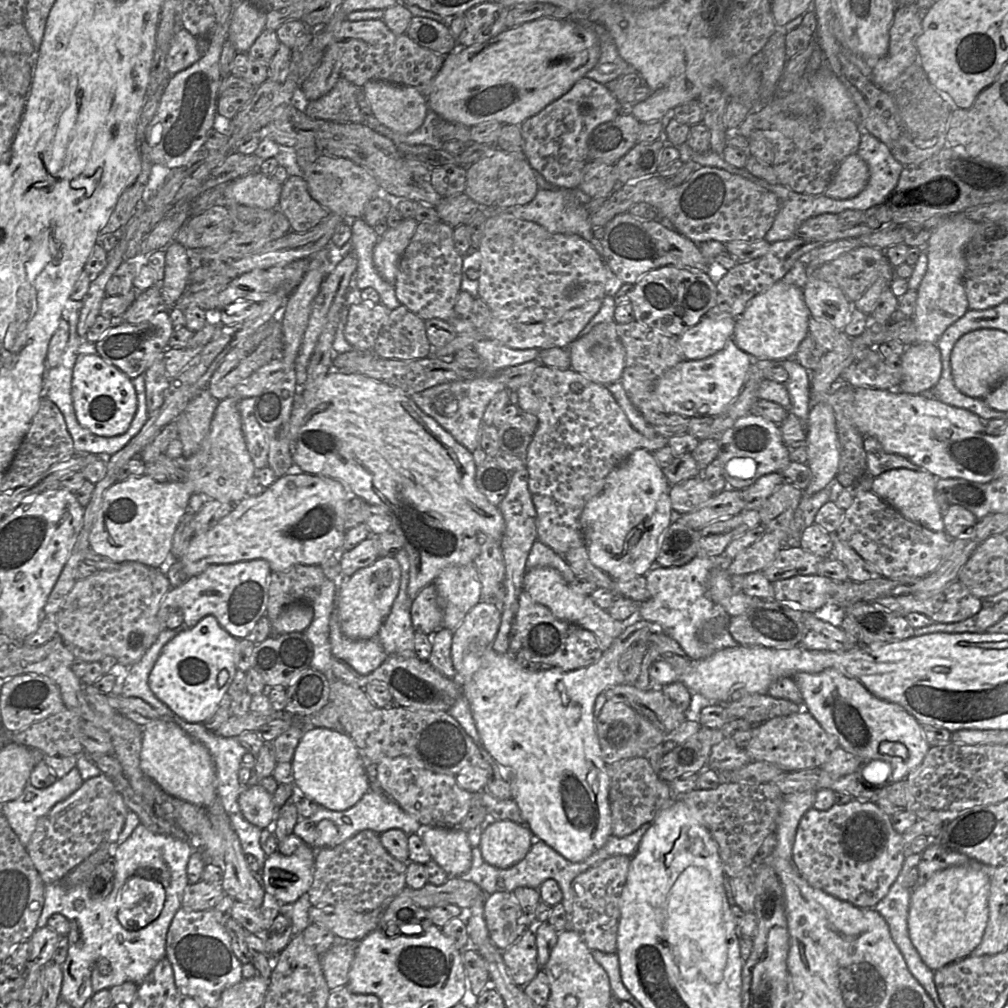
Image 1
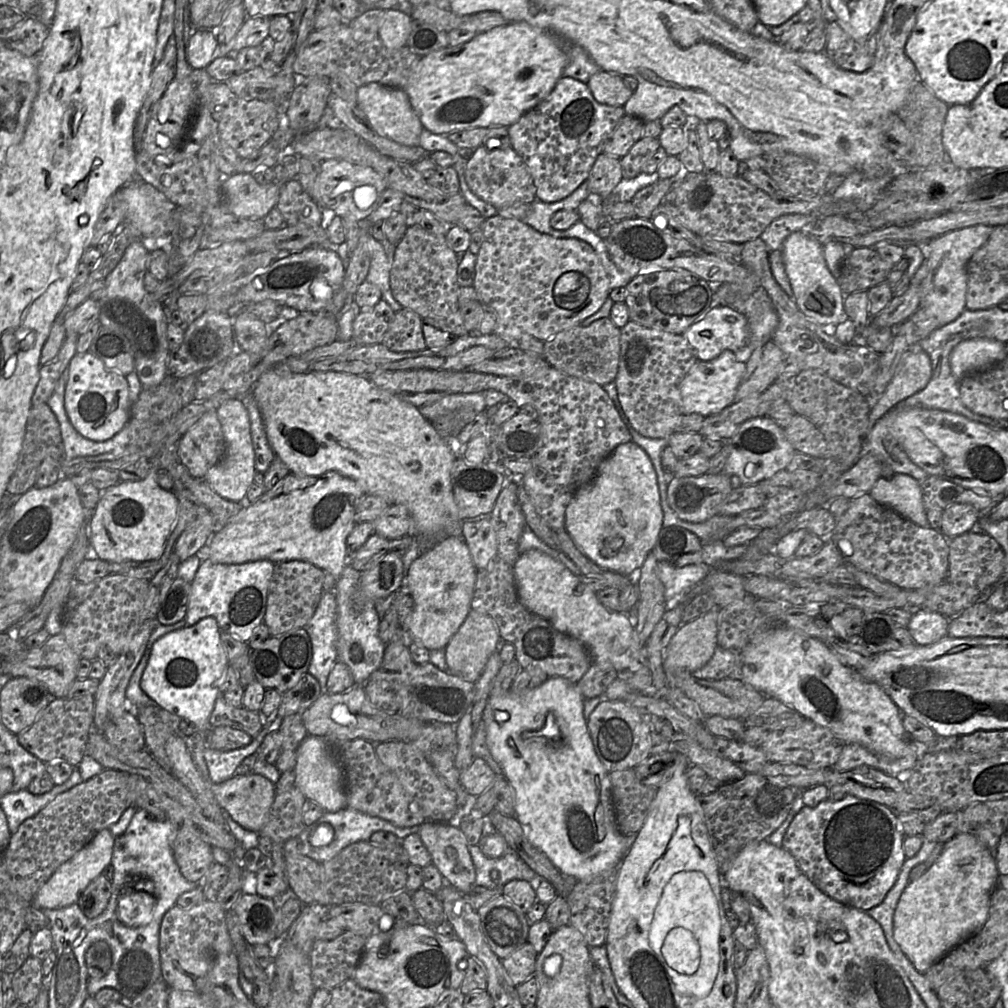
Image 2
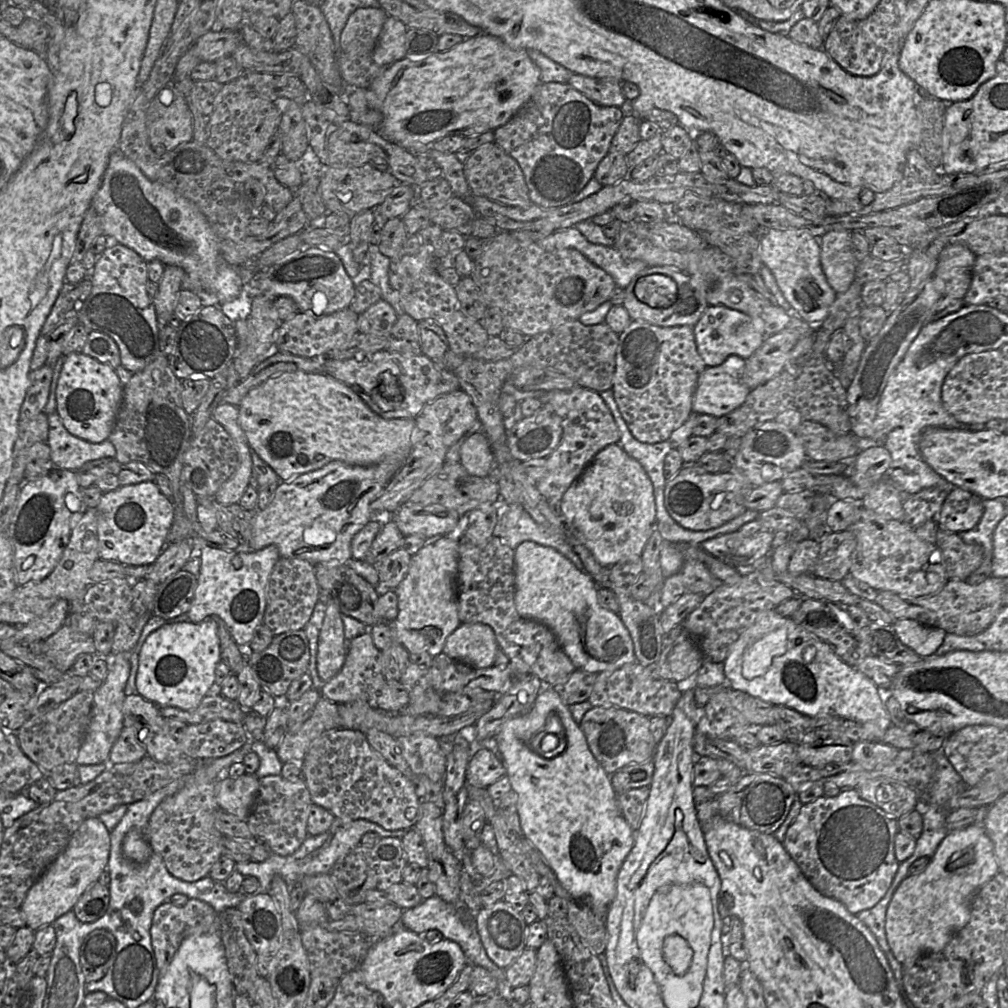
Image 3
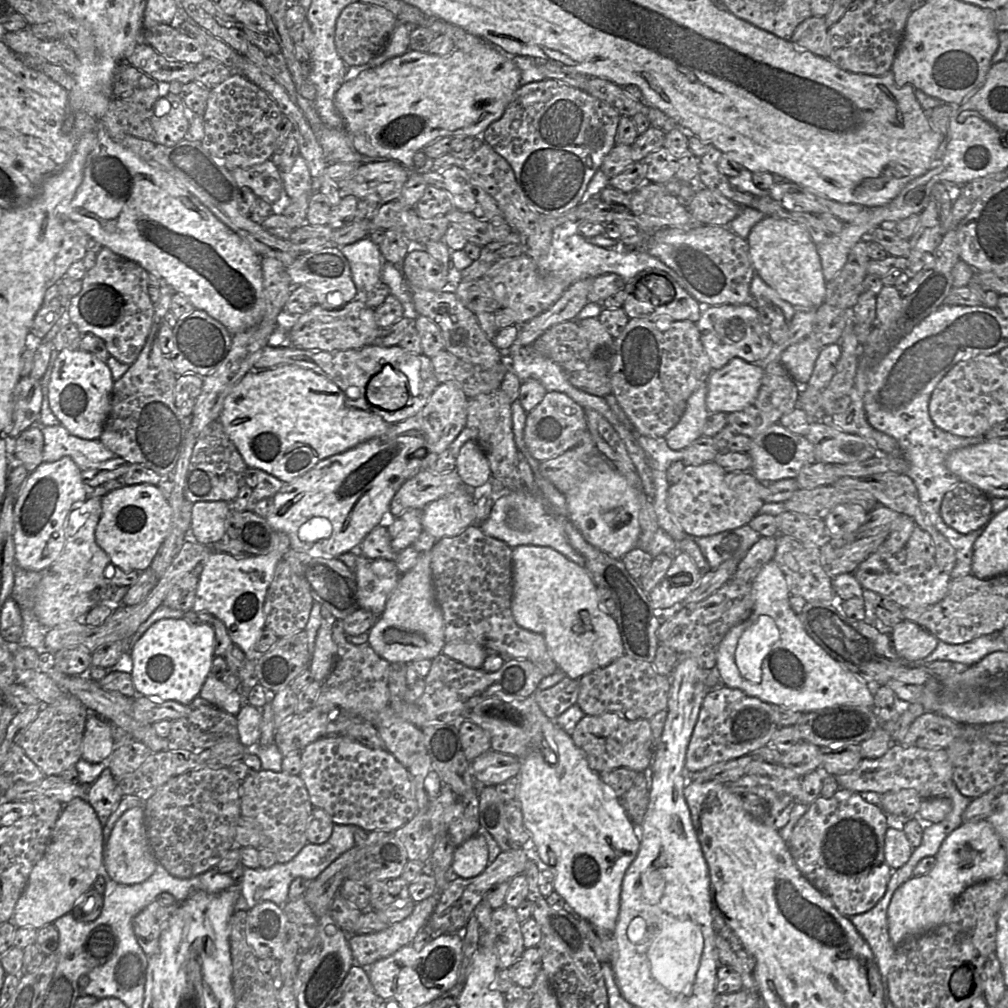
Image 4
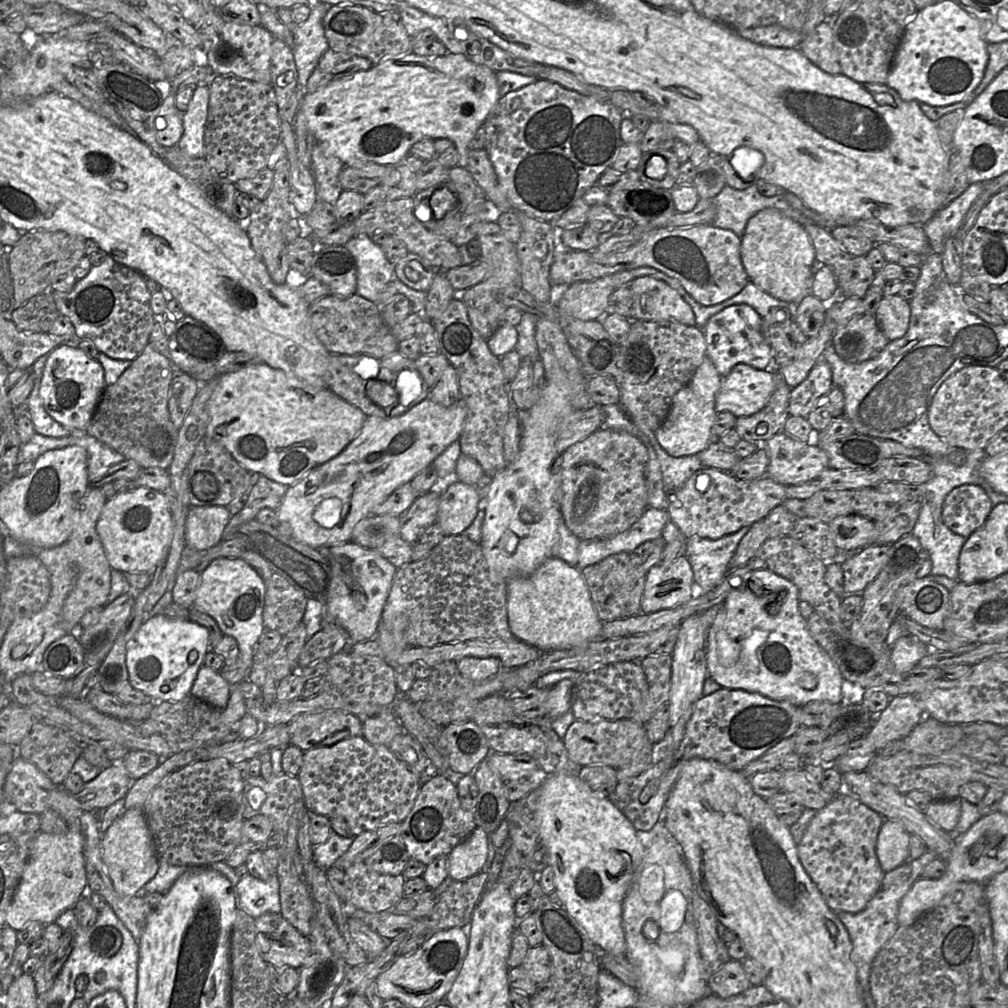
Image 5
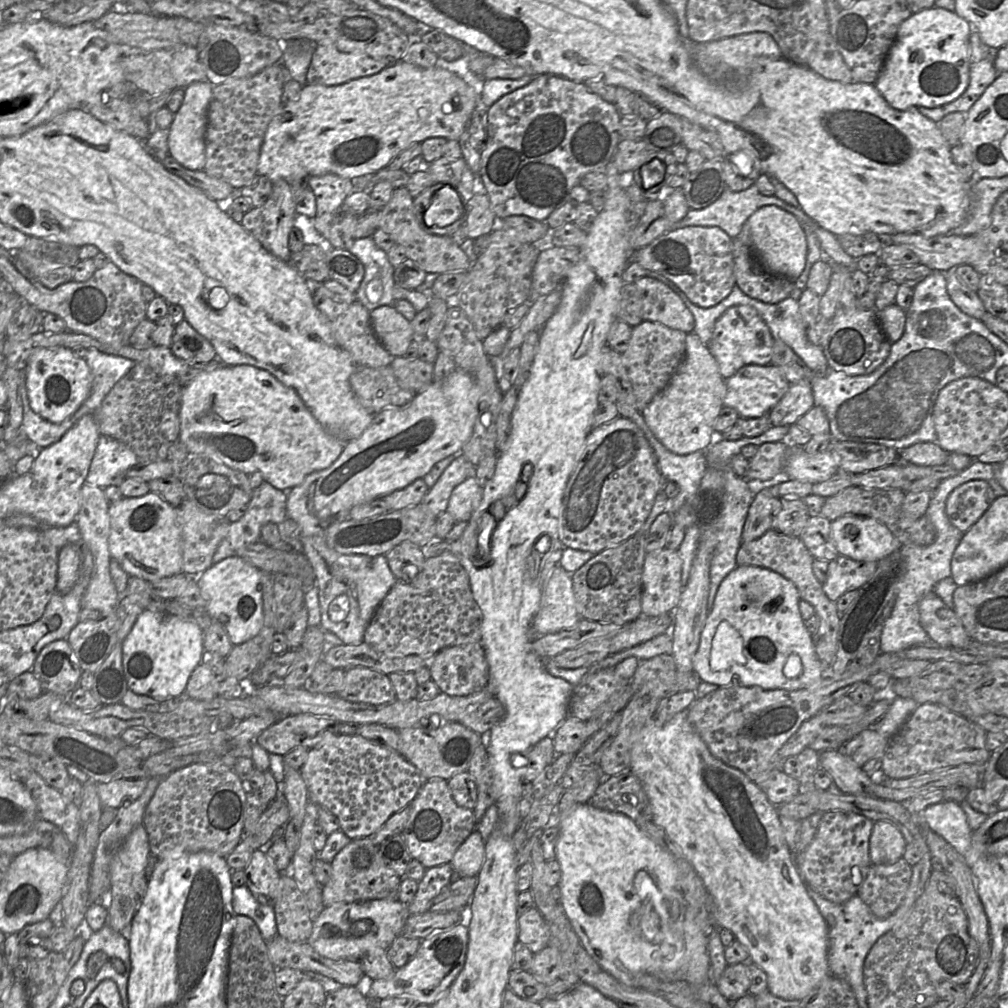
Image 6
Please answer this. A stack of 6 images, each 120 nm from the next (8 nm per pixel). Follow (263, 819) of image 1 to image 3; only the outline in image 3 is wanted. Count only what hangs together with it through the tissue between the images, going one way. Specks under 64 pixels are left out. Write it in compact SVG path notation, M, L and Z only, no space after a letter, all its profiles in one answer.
M246 773L237 778L227 777L217 781L215 796L221 809L247 822L258 790L259 777L256 773Z

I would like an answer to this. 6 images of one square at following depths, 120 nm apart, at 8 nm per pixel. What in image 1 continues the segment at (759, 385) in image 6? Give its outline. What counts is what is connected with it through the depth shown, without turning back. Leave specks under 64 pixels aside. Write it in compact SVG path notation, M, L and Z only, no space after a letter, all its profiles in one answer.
M732 337L727 341L725 347L714 355L701 360L682 360L666 371L655 385L655 396L667 415L716 417L740 394L752 364L750 355L741 350Z

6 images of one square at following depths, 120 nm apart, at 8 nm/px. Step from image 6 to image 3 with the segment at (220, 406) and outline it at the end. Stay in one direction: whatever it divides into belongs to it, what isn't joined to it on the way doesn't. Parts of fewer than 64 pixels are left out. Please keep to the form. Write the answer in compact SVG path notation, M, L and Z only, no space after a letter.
M291 371L272 376L253 387L244 396L238 408L239 424L249 446L275 471L280 481L289 481L301 474L317 470L331 461L357 466L376 465L384 459L406 461L412 449L414 419L382 418L349 386L321 372Z

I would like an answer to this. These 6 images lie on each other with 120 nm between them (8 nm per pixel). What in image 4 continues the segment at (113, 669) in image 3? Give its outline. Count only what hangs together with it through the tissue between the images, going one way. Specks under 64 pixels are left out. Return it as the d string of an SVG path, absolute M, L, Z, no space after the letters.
M90 713L82 741L82 758L92 763L102 762L116 748L112 725L95 713Z

